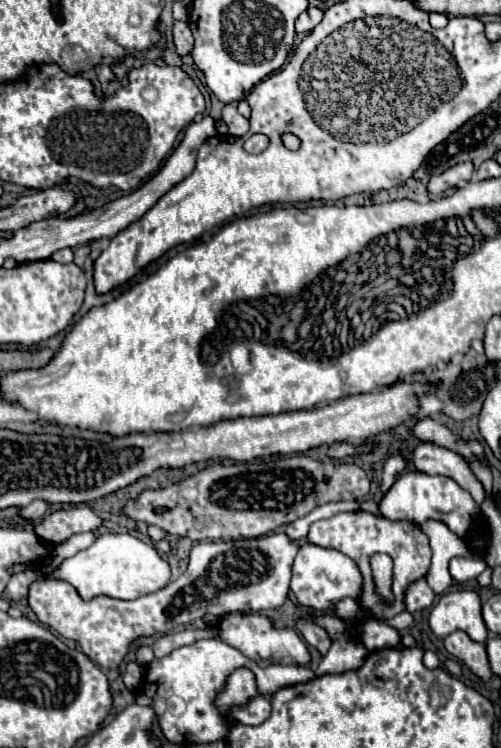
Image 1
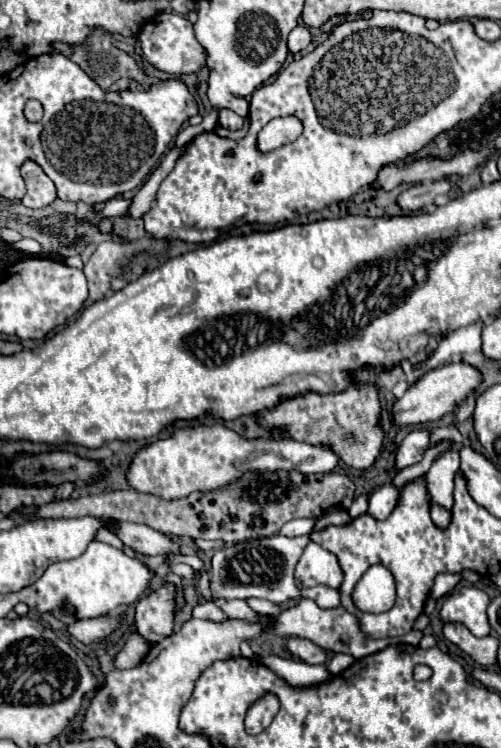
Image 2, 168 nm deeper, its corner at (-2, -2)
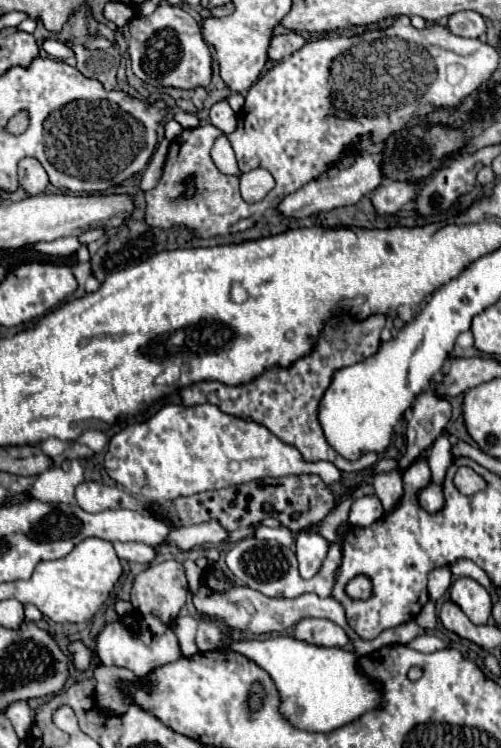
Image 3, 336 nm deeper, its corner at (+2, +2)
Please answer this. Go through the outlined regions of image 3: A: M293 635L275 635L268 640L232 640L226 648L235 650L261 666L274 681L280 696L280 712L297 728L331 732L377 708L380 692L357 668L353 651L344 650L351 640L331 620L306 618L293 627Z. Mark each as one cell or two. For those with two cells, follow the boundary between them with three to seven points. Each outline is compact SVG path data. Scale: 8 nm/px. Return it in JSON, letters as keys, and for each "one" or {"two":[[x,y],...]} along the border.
{"A":{"two":[[291,636],[307,643],[323,647],[341,647],[343,649]]}}

